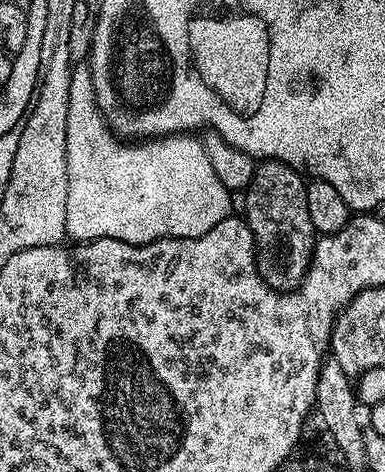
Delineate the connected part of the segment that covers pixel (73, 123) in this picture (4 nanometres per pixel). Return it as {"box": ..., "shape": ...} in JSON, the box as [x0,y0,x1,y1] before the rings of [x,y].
{"box":[65,64,231,246],"shape":[[[77,64],[73,66],[71,76],[71,88],[67,90],[67,220],[65,221],[66,235],[74,243],[94,242],[100,238],[110,238],[111,240],[123,240],[127,244],[136,246],[146,246],[148,242],[158,242],[160,238],[198,238],[203,236],[203,232],[211,232],[215,224],[219,224],[224,218],[230,217],[229,198],[231,192],[223,188],[223,183],[219,176],[215,176],[215,171],[211,168],[211,160],[207,160],[204,141],[200,137],[190,136],[188,133],[171,134],[164,138],[150,138],[141,140],[134,144],[129,140],[122,140],[114,134],[106,122],[99,104],[95,100],[95,84],[91,80],[91,72],[88,65]]]}

